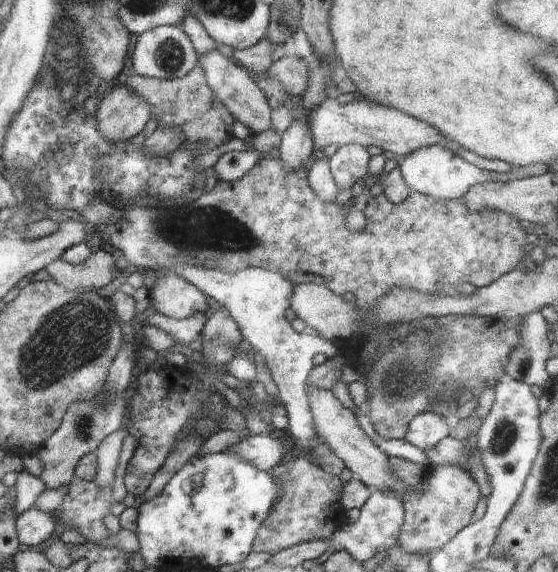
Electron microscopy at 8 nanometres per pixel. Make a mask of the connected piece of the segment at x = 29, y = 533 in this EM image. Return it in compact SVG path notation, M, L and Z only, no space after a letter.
M34 507L23 513L18 519L20 541L24 545L32 547L40 545L40 543L48 541L50 537L57 535L58 526L58 519L53 512L44 513L44 511Z

